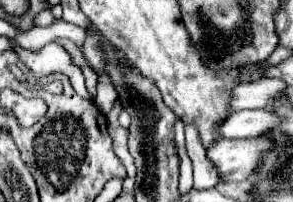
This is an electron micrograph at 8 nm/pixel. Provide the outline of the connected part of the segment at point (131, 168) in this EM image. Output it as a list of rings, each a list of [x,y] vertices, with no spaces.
[[[117,99],[115,105],[113,105],[113,109],[111,109],[111,113],[107,115],[109,133],[111,133],[111,137],[113,137],[113,145],[115,145],[117,157],[119,157],[119,159],[123,161],[123,165],[127,167],[127,175],[129,175],[129,177],[135,177],[137,168],[133,165],[133,157],[131,157],[129,151],[127,151],[127,129],[123,129],[123,127],[119,125],[119,121],[117,121],[117,117],[119,117],[121,111],[123,111],[123,109],[121,109],[121,101]]]

